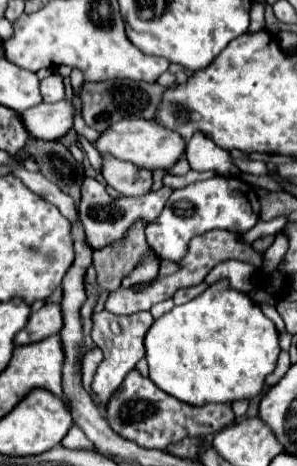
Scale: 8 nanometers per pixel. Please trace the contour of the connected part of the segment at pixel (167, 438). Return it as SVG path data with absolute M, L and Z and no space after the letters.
M133 369L107 407L107 421L115 433L121 437L135 441L147 449L165 449L171 443L177 443L185 437L209 437L217 431L235 423L235 413L231 403L209 403L203 407L195 407L189 403L179 403L169 393L163 393L149 377L141 377L137 369Z

